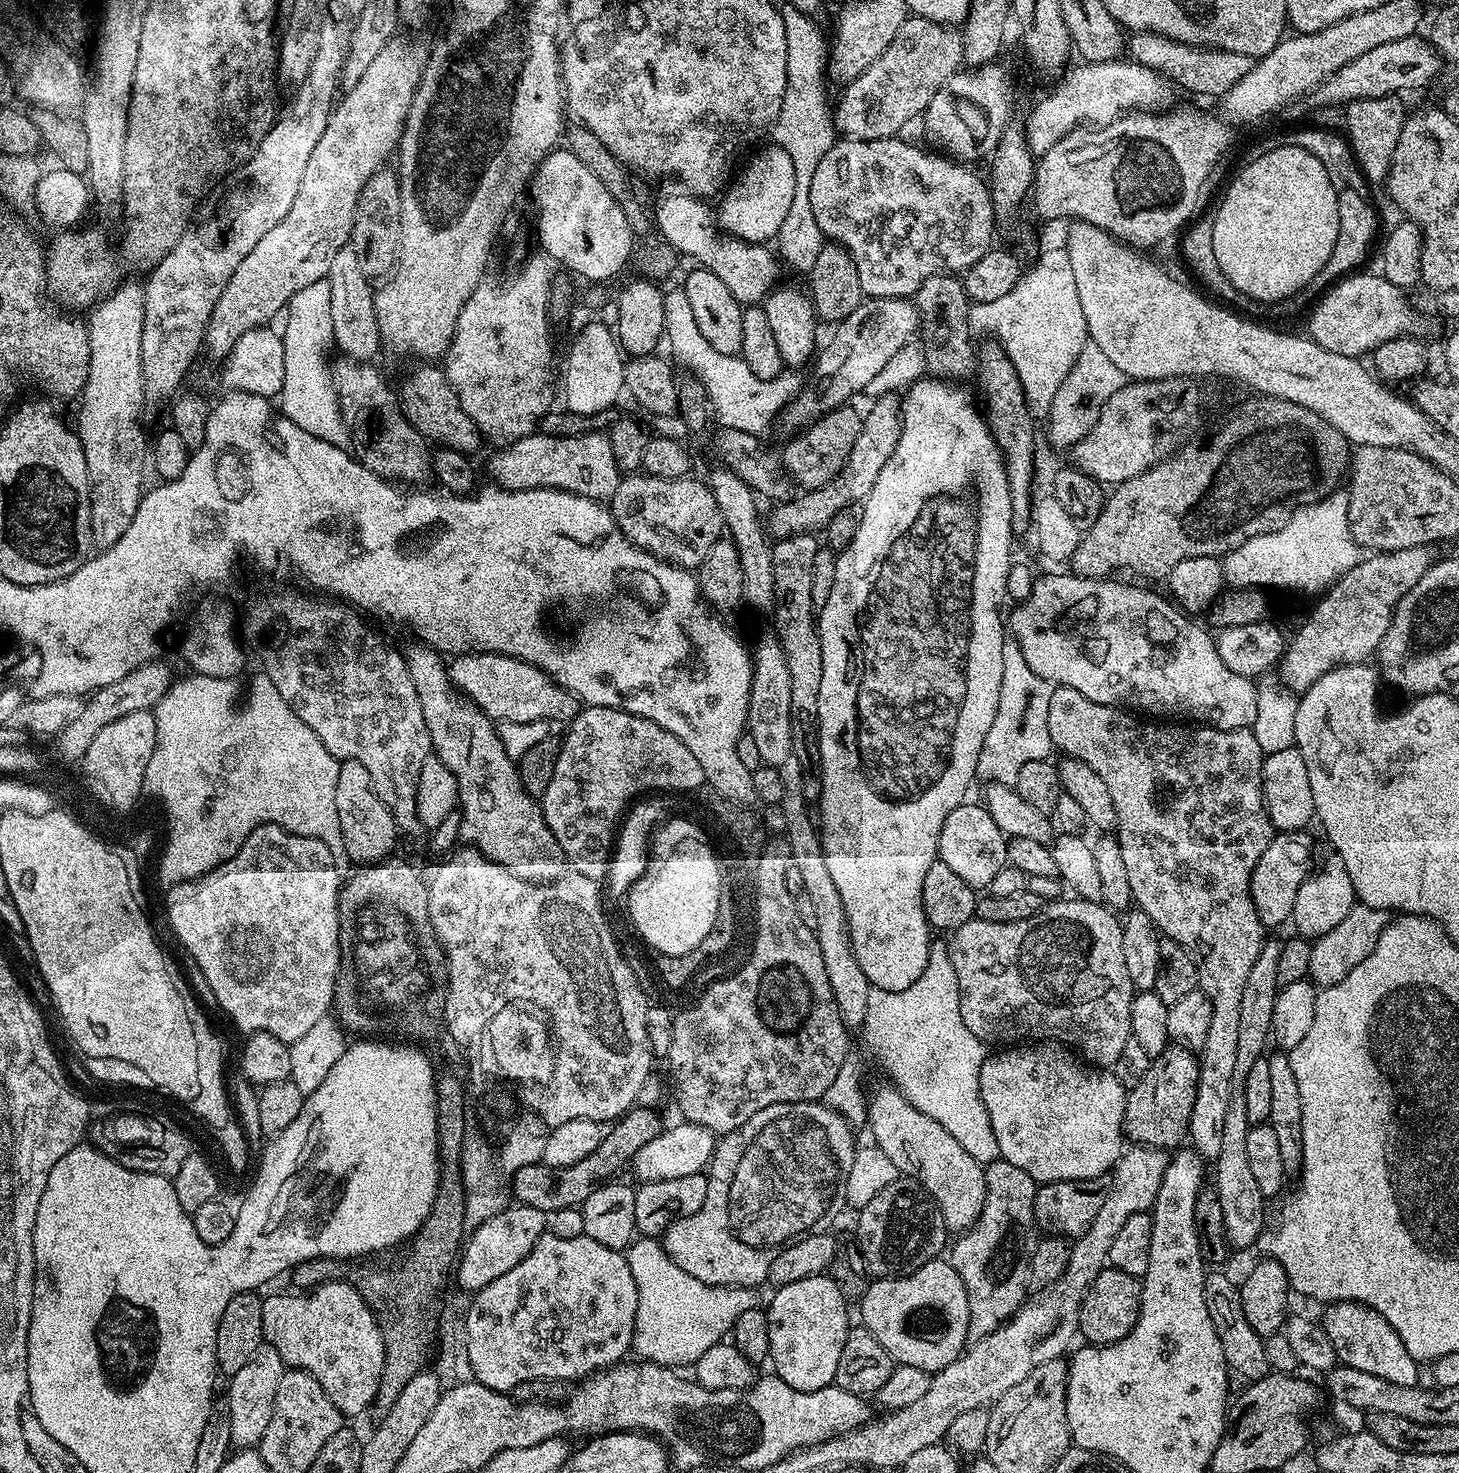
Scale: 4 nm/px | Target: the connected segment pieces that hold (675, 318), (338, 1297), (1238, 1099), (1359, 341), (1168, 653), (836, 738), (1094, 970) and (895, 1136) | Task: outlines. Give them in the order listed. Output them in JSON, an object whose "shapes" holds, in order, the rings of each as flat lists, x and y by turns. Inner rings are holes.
{"shapes":[[[676,286,664,292,664,310,666,344,672,347,673,354,700,379,711,415,720,419,720,428,763,434,771,426,776,411,780,407,783,409,801,391,802,383,800,384,796,377,799,375,795,371,785,370,772,380,763,380,758,378,758,374,752,373,750,366,746,366,740,356,718,354,718,350,714,350,714,346,710,346,710,342,706,342,705,336,698,331,698,322,694,322,694,310,690,310,690,302,683,287]],[[343,1279,332,1280,329,1284,317,1283,313,1292,308,1292,305,1296,267,1296,263,1297,264,1305,262,1306,262,1330,264,1331,264,1344,269,1348,278,1350,278,1354,284,1359,288,1368,300,1368,303,1372,314,1374,318,1378,318,1383,322,1385,322,1390,326,1390,326,1398,338,1406,341,1416,351,1418,351,1416,360,1416,364,1411,371,1409,376,1403,378,1386,382,1378,384,1369,384,1339,380,1333,380,1327,376,1321,376,1315,370,1310,368,1303,362,1298,362,1294,353,1284,345,1282]],[[1265,943,1258,954,1258,962,1254,962,1246,986,1242,990,1242,1006,1238,1006,1238,1055,1234,1062,1234,1078,1232,1079,1232,1097,1226,1110,1226,1123,1222,1129,1222,1151,1214,1161,1216,1181,1214,1187,1218,1194,1218,1202,1222,1202,1222,1222,1224,1236,1233,1249,1248,1248,1260,1236,1264,1228,1264,1204,1266,1198,1250,1170,1250,1161,1246,1154,1246,1134,1249,1130,1246,1118,1246,1098,1244,1087,1250,1074,1250,1066,1265,1055,1264,1047,1270,1044,1272,1035,1271,1018,1274,1015,1276,993,1281,989,1278,982,1278,956,1280,944]],[[1351,273,1338,280,1309,313,1311,316,1306,329,1309,337,1332,353,1358,358,1362,353,1371,353,1382,342,1420,334,1422,320,1412,308,1407,298,1409,295,1382,274,1362,273]],[[1067,575,1033,579,1026,599,1020,602,1025,604,1013,610,1012,620,1010,616,1011,635,1040,678,1053,686,1078,690,1099,704,1123,706,1152,718,1183,718,1222,730,1252,727,1258,714,1257,685,1230,670,1216,649,1215,639,1171,599,1136,584,1119,584,1116,578]],[[921,378,911,385,903,393,900,405,900,437,898,446,894,446,894,454,890,454,890,462,882,466,882,474,878,474,878,482,874,482,874,490,862,501,864,513,862,514,862,526,858,526,858,534,854,534,854,542,846,546,843,552,837,555,837,570,835,571,834,586,830,592,826,604,818,608,818,627,820,630,820,645,822,646,822,686,818,692,818,710,816,711,816,723,818,725,818,764,820,762,820,816,818,812,818,831,820,833,820,845,826,858,826,870,830,870,830,878,834,878,834,886,838,886,838,894,842,898,844,907,844,921,848,923,848,937,854,950,854,958,858,958,858,966,862,966,862,974,866,974,869,985,880,992,901,992,907,987,914,986,918,978,926,970,928,955,934,943,933,933,924,907,922,906,922,881,926,878,926,870,934,866,938,859,938,838,942,834,942,822,946,822,946,814,954,810,959,804,969,799,968,791,972,788,972,780,977,779,978,758,982,751,982,744,993,725,994,716,998,711,999,695,1002,685,1002,646,1006,639,1006,620,1000,617,1000,607,1006,601,1008,590,1008,572,1014,563,1012,557,1012,511,1010,510,1010,486,1008,485,1008,469,1006,457,981,409,972,401,970,393,956,382,937,380,935,378]],[[1061,898,1045,903,1038,914,1022,918,1022,922,986,922,974,918,951,933,947,945,950,962,954,962,954,974,958,974,962,1022,966,1022,970,1034,974,1034,988,1046,1008,1046,1013,1042,1055,1042,1075,1050,1089,1065,1108,1070,1118,1062,1122,1046,1126,1046,1126,1042,1132,1039,1130,1014,1134,989,1130,982,1130,974,1126,974,1126,954,1122,954,1122,924,1119,919,1116,921,1112,917,1115,915,1103,903,1071,899]],[[887,1087,878,1089,873,1096,871,1093,866,1104,866,1120,869,1125,872,1123,872,1136,876,1139,873,1140,875,1147,880,1148,882,1154,886,1154,886,1158,890,1158,890,1162,894,1162,897,1173,915,1180,917,1184,921,1184,928,1191,932,1201,940,1207,940,1213,949,1233,963,1234,967,1232,978,1222,978,1218,982,1214,982,1206,986,1202,988,1191,984,1177,985,1165,970,1158,970,1154,966,1154,966,1150,962,1150,962,1145,958,1143,958,1138,954,1138,954,1134,946,1134,946,1130,942,1130,942,1126,938,1126,938,1122,934,1122,934,1118,922,1114,922,1110,915,1108,903,1096,899,1088]]]}

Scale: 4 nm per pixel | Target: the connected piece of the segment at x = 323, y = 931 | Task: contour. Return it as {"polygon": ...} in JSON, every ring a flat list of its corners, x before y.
{"polygon":[[259,824,248,835,246,842,229,860,224,860,214,870,210,870,197,880,187,880,181,884,171,885,168,892,168,924,174,935,180,939,180,944,192,955,198,971,204,975,208,988,214,999,220,1003,220,1008,244,1031,244,1034,254,1032,269,1032,274,1034,283,1044,291,1046,302,1034,306,1034,314,1022,325,1019,329,1015,328,1007,333,1006,336,995,337,977,341,969,340,951,340,893,342,891,342,877,336,869,337,857,330,854,330,850,318,838,299,836,280,828,276,824]]}

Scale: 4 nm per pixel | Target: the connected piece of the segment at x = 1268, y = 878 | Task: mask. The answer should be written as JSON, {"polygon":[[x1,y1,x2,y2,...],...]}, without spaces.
{"polygon":[[1304,830,1276,832,1270,846,1266,846,1262,858,1258,858,1254,866,1250,895,1254,902,1254,910,1258,910,1258,918,1264,923,1265,929,1272,930,1279,924,1289,923,1294,898,1298,898,1298,886,1302,886,1302,882,1309,876,1310,869,1313,867,1312,840,1307,836,1308,834]]}

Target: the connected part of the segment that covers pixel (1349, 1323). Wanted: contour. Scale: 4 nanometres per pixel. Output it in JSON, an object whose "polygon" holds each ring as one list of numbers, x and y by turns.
{"polygon":[[1337,1300,1329,1303,1324,1312,1322,1327,1324,1333,1336,1351,1337,1361,1345,1368,1366,1370,1366,1374,1378,1374,1378,1378,1386,1378,1386,1382,1395,1382,1398,1386,1417,1386,1421,1383,1421,1365,1406,1350,1402,1338,1373,1308,1358,1304,1355,1300]]}

